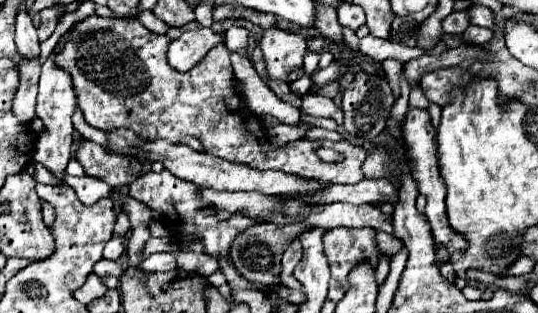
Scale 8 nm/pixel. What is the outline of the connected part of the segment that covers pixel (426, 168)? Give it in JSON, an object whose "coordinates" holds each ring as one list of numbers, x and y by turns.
{"coordinates":[[409,108,409,114,405,118,403,124,403,134,405,134,405,144,407,144,407,152,411,156,411,164,413,164,413,176,419,182,419,192,427,196,427,206,425,206,425,216,431,222,433,228,433,236,435,242,439,242,441,246,447,248,447,258,445,262,451,262,453,252,465,252,467,250,467,240,453,232,447,220,447,212,445,212,445,184,439,176,439,168,437,168,437,156,435,156,435,130,431,126,431,118,427,114,427,110,419,110,419,108]]}

